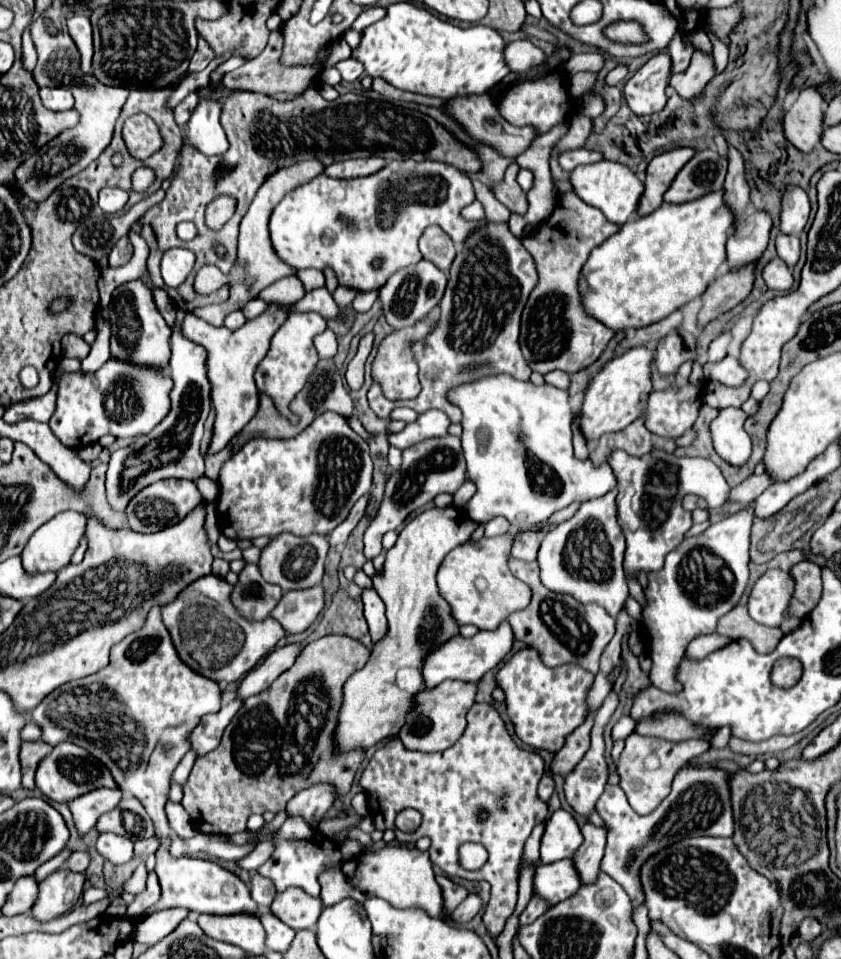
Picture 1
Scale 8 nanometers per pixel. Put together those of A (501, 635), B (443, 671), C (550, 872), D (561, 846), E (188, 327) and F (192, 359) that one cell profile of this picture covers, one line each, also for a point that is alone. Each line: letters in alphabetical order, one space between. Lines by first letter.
A B
C
D
E
F

